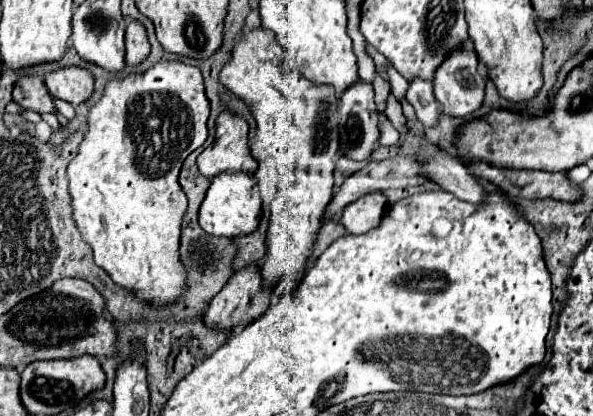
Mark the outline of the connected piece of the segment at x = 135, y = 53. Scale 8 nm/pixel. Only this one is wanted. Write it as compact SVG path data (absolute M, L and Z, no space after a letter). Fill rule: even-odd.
M130 19L126 27L126 61L130 65L138 65L148 53L150 53L150 43L144 25L136 19Z

